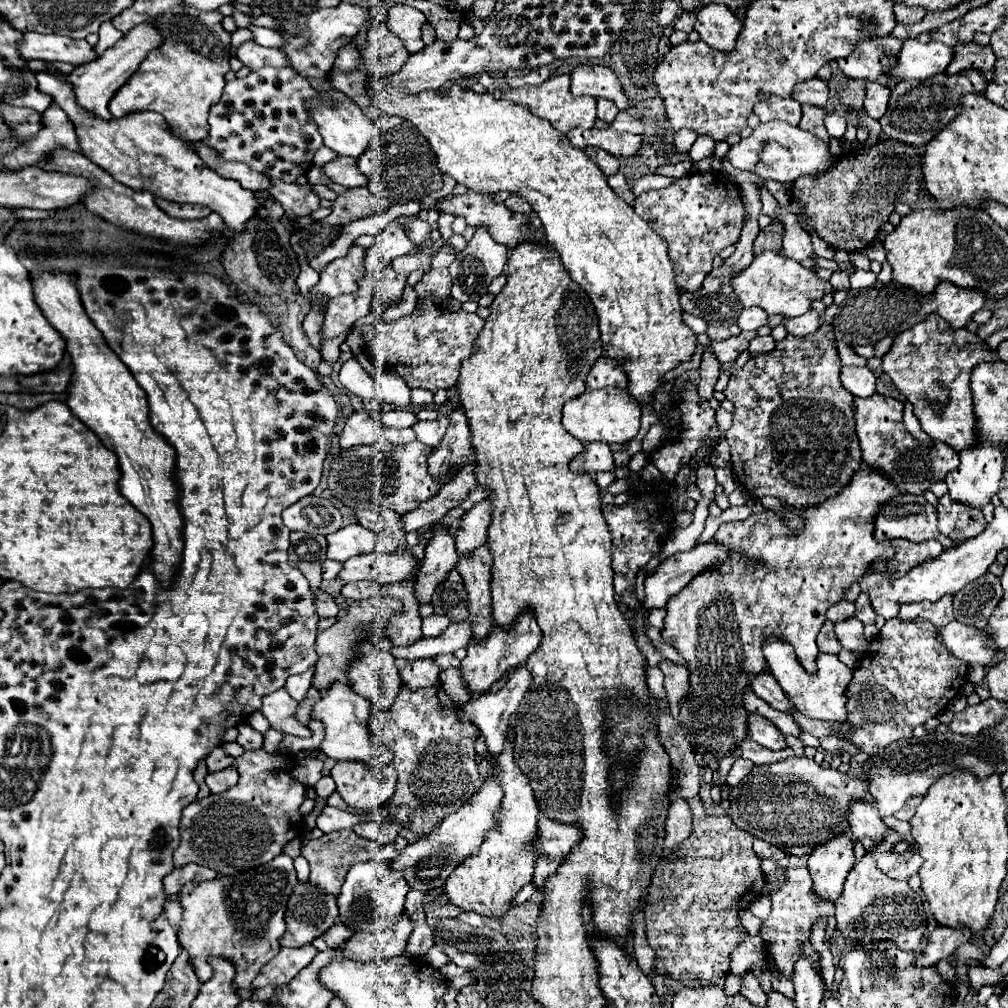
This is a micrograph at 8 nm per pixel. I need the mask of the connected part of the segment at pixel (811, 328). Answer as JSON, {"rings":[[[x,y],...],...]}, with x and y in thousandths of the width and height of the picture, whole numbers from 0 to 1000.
{"rings":[[[805,308],[805,310],[799,310],[797,313],[793,315],[783,315],[777,319],[781,329],[787,331],[787,333],[801,333],[805,329],[809,329],[814,321],[813,321],[813,310]]]}

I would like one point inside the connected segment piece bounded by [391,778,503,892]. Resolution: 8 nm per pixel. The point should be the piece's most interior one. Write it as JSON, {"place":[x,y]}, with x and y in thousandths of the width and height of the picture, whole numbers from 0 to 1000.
{"place":[423,857]}

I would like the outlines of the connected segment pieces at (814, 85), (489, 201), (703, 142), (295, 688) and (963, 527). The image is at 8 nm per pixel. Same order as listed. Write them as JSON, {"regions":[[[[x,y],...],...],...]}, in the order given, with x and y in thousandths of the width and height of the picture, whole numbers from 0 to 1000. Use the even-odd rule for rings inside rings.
{"regions":[[[[805,77],[805,79],[799,79],[795,83],[791,83],[787,87],[787,97],[795,103],[805,103],[805,105],[813,105],[816,107],[820,103],[820,83],[813,77]]],[[[463,188],[463,190],[457,192],[457,194],[443,196],[443,198],[434,200],[434,206],[436,206],[438,210],[445,210],[445,212],[451,212],[451,214],[459,214],[465,224],[483,224],[485,230],[487,230],[487,234],[489,234],[493,240],[499,240],[499,242],[505,244],[505,246],[511,246],[517,238],[533,238],[533,240],[539,238],[539,232],[535,232],[535,230],[531,232],[531,230],[525,228],[525,216],[523,216],[523,214],[511,212],[511,218],[509,218],[509,210],[505,210],[499,202],[491,202],[489,192],[477,194],[475,190]]],[[[693,135],[684,149],[684,155],[686,155],[688,161],[691,161],[695,157],[707,155],[707,147],[709,147],[709,141],[705,139],[705,135]]],[[[309,661],[307,665],[303,665],[301,669],[291,669],[291,671],[285,675],[283,683],[285,683],[285,687],[287,687],[293,694],[297,694],[297,696],[299,696],[299,694],[303,692],[305,685],[307,685],[307,681],[309,681],[311,667],[313,667],[313,661]]],[[[941,490],[932,494],[930,514],[934,530],[941,532],[945,538],[967,534],[979,524],[979,516],[971,504],[951,500],[951,496],[943,496]]]]}

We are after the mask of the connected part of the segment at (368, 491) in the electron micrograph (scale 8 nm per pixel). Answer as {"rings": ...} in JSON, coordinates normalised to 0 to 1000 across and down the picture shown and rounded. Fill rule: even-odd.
{"rings":[[[378,435],[374,440],[368,442],[354,442],[348,446],[338,446],[336,452],[328,456],[326,468],[326,484],[332,494],[340,500],[348,500],[348,504],[388,504],[396,510],[402,510],[414,504],[420,496],[426,496],[436,488],[436,478],[424,470],[424,452],[428,444],[418,438],[408,440],[388,440]],[[384,446],[420,446],[420,454],[396,454],[394,448]]]}

